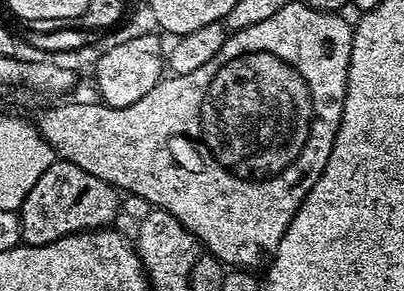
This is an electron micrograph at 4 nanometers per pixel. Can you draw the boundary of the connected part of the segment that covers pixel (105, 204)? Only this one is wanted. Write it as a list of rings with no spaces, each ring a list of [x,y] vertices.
[[[58,158],[52,166],[48,166],[48,170],[44,170],[44,174],[40,174],[36,186],[28,190],[22,207],[17,211],[22,244],[44,246],[75,232],[104,228],[115,223],[114,215],[119,215],[119,212],[119,189],[96,178],[96,174],[88,174],[88,170],[80,170],[80,166]]]

